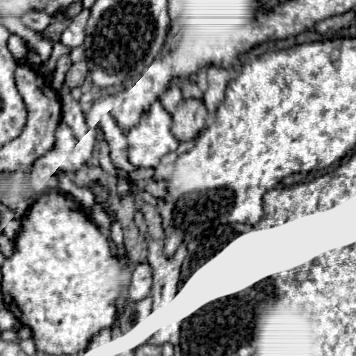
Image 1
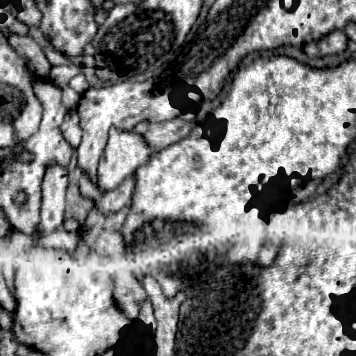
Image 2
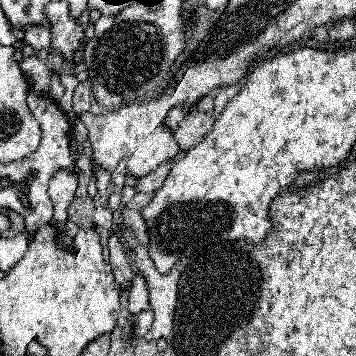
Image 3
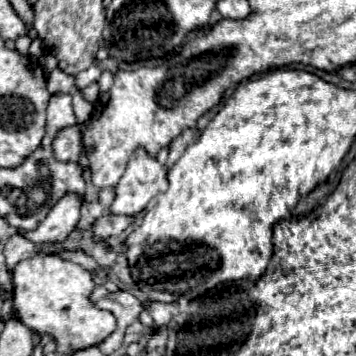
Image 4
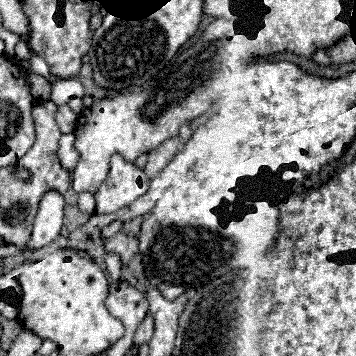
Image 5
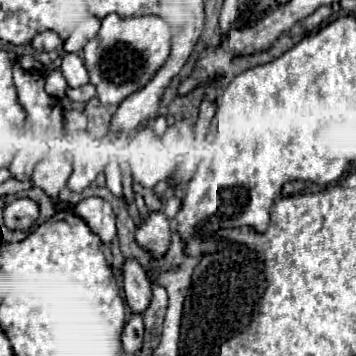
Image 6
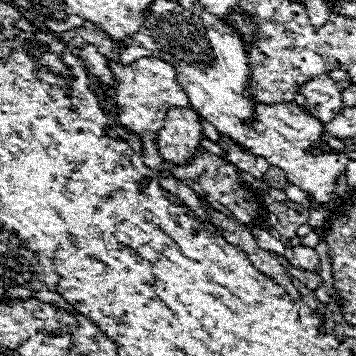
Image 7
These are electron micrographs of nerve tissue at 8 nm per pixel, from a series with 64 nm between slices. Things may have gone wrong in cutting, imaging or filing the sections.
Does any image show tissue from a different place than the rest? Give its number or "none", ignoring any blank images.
7

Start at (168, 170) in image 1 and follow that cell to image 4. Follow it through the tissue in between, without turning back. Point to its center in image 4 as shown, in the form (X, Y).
(107, 227)

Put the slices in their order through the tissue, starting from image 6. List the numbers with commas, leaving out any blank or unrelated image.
6, 1, 3, 2, 5, 4

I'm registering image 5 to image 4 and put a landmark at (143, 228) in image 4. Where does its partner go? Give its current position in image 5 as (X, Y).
(149, 219)

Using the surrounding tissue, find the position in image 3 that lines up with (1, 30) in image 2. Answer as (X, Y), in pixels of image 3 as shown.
(6, 51)

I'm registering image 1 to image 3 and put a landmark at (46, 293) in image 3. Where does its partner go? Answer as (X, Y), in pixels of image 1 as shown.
(59, 263)

